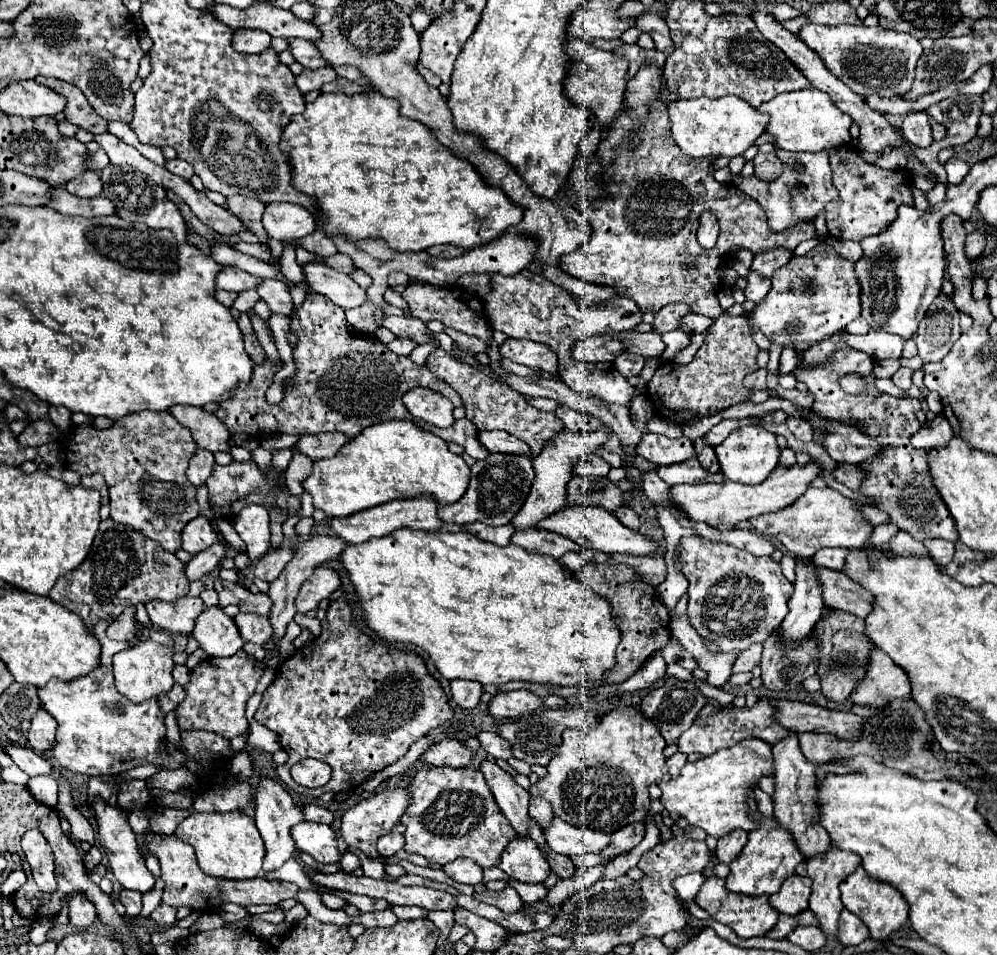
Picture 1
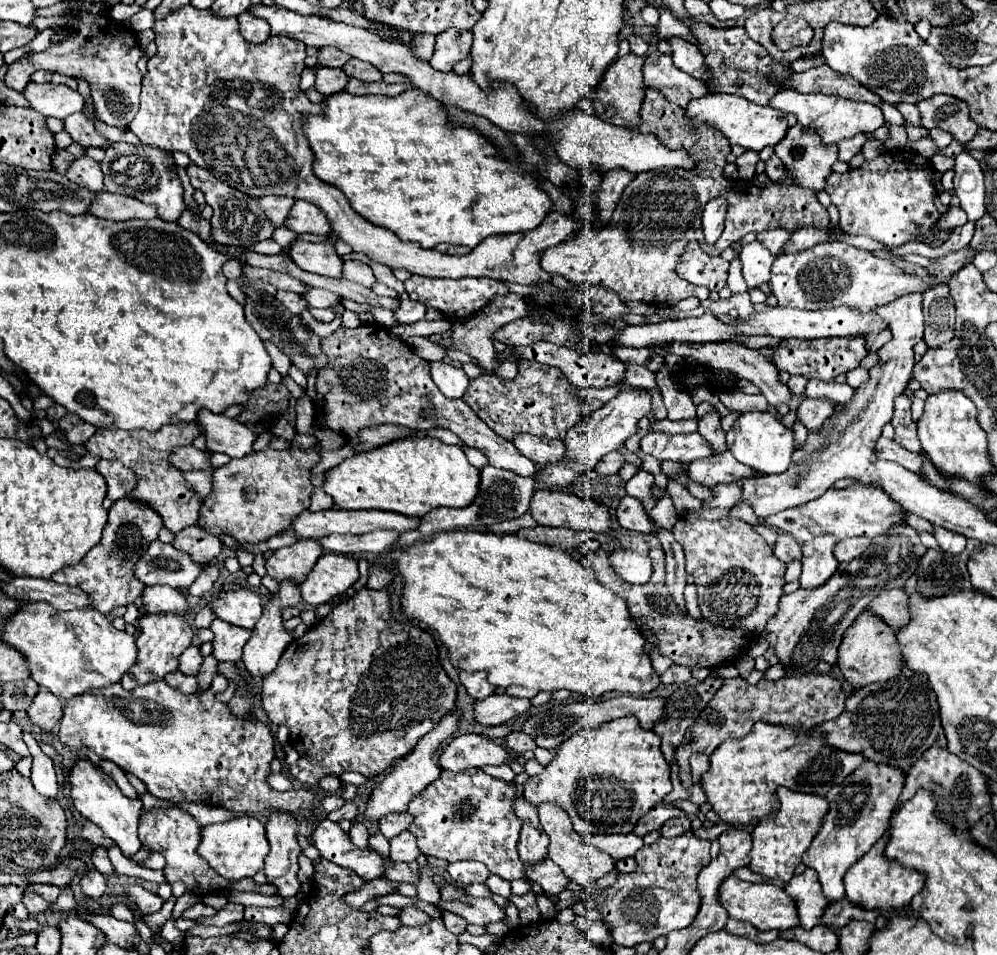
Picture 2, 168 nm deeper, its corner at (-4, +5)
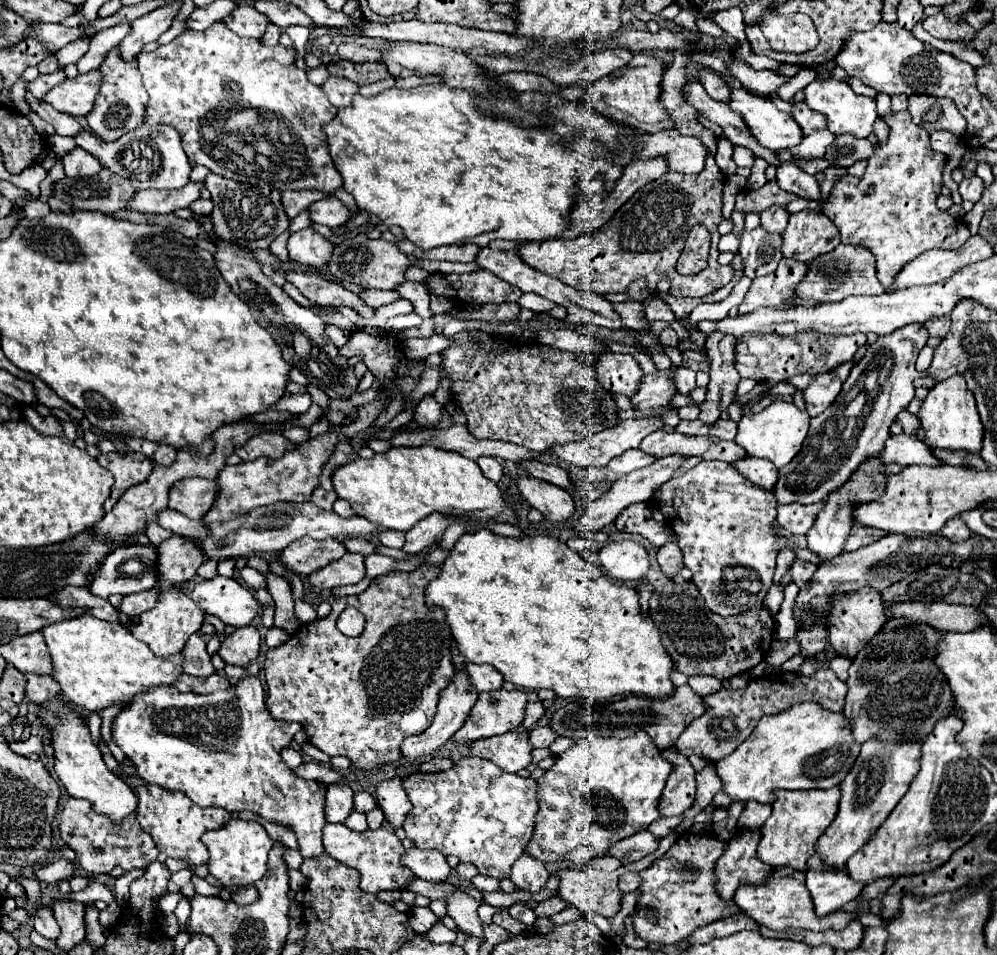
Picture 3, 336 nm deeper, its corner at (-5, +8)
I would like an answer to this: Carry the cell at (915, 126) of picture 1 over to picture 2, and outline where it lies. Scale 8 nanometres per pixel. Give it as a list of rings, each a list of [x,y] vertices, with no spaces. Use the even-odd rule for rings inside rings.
[[[897,104],[897,110],[903,114],[903,118],[905,118],[909,124],[919,126],[919,110],[917,110],[915,104]]]

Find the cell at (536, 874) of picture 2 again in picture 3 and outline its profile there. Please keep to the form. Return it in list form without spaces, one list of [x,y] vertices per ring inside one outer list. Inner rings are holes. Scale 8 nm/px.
[[[624,867],[614,873],[576,869],[558,871],[558,895],[564,897],[564,901],[568,901],[570,905],[578,907],[582,913],[598,913],[610,919],[620,911],[622,891],[618,889],[618,879],[622,873]]]

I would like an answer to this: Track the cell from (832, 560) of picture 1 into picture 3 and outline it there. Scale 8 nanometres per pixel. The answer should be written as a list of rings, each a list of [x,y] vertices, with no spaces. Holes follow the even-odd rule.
[[[854,525],[852,531],[850,531],[850,537],[846,539],[844,549],[846,549],[846,551],[856,551],[856,549],[860,549],[860,547],[866,547],[866,545],[882,539],[884,535],[888,535],[888,533],[884,533],[884,531],[880,531],[880,529],[868,529],[868,527],[864,527],[864,525]]]

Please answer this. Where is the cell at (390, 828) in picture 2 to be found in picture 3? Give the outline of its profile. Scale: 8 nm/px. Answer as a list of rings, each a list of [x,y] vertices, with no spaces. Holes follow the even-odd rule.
[[[394,777],[394,779],[386,779],[386,781],[378,783],[376,799],[378,799],[378,805],[382,807],[382,811],[386,813],[384,817],[388,817],[388,821],[396,829],[400,829],[408,811],[412,809],[412,803],[408,801],[408,795],[404,793],[402,779]]]

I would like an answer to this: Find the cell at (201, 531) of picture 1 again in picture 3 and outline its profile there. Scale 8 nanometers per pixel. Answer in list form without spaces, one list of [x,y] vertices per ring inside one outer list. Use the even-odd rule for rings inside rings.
[[[172,535],[170,539],[158,545],[158,559],[156,571],[158,581],[154,587],[162,585],[178,585],[182,581],[190,581],[196,575],[196,569],[204,563],[202,551],[186,537]]]

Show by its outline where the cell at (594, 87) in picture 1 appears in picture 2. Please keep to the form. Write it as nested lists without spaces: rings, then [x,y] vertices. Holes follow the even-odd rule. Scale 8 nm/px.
[[[633,52],[617,58],[609,66],[609,74],[604,75],[595,90],[593,99],[596,115],[600,119],[609,122],[609,124],[625,126],[625,128],[639,124],[639,106],[641,106],[643,96],[645,96],[641,68],[643,68],[643,58],[633,54]]]

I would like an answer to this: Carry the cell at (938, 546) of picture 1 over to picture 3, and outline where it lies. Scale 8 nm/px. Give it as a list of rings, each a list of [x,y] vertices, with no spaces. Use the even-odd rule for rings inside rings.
[[[954,517],[942,527],[942,535],[948,537],[950,541],[960,543],[960,541],[966,541],[970,537],[970,529],[968,529],[968,525],[964,525],[964,521],[960,517]]]

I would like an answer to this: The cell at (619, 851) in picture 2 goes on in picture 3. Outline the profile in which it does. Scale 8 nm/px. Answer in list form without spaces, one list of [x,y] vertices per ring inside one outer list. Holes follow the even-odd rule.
[[[644,831],[644,833],[636,833],[624,841],[618,841],[616,845],[612,845],[610,855],[620,859],[622,865],[628,865],[628,863],[634,863],[634,861],[654,853],[656,849],[658,849],[658,839],[650,831]]]

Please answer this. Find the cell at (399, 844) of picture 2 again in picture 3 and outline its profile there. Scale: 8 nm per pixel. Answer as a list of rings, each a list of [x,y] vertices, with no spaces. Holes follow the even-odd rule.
[[[414,847],[408,849],[402,859],[404,865],[410,867],[420,879],[430,883],[444,883],[452,873],[450,865],[446,863],[446,857],[440,851],[422,851]]]

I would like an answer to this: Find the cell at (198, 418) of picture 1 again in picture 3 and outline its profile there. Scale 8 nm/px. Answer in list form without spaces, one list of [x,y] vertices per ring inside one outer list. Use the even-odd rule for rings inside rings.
[[[258,433],[254,435],[244,447],[236,449],[236,455],[240,455],[244,461],[254,461],[258,457],[282,457],[286,451],[296,449],[298,445],[288,441],[282,433]]]

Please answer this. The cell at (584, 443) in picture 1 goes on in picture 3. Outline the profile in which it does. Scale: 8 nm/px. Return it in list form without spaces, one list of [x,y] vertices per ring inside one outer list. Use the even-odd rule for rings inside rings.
[[[674,369],[656,371],[652,375],[644,375],[638,393],[630,401],[636,409],[666,407],[676,393],[678,393],[678,389],[676,389],[676,381],[674,381]]]

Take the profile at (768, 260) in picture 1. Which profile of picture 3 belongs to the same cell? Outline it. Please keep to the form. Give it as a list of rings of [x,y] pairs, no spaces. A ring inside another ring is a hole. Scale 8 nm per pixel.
[[[772,205],[768,207],[766,211],[760,213],[760,219],[762,219],[762,227],[770,233],[782,233],[788,225],[788,217],[790,213],[778,205]]]

